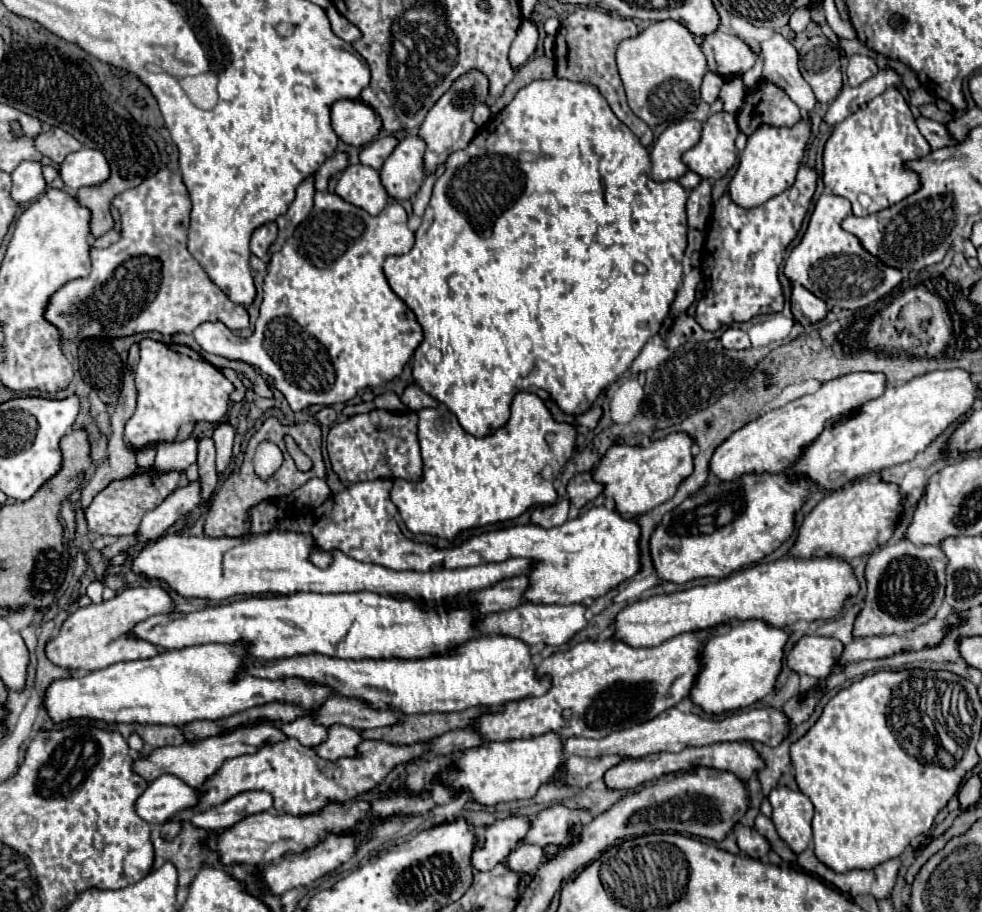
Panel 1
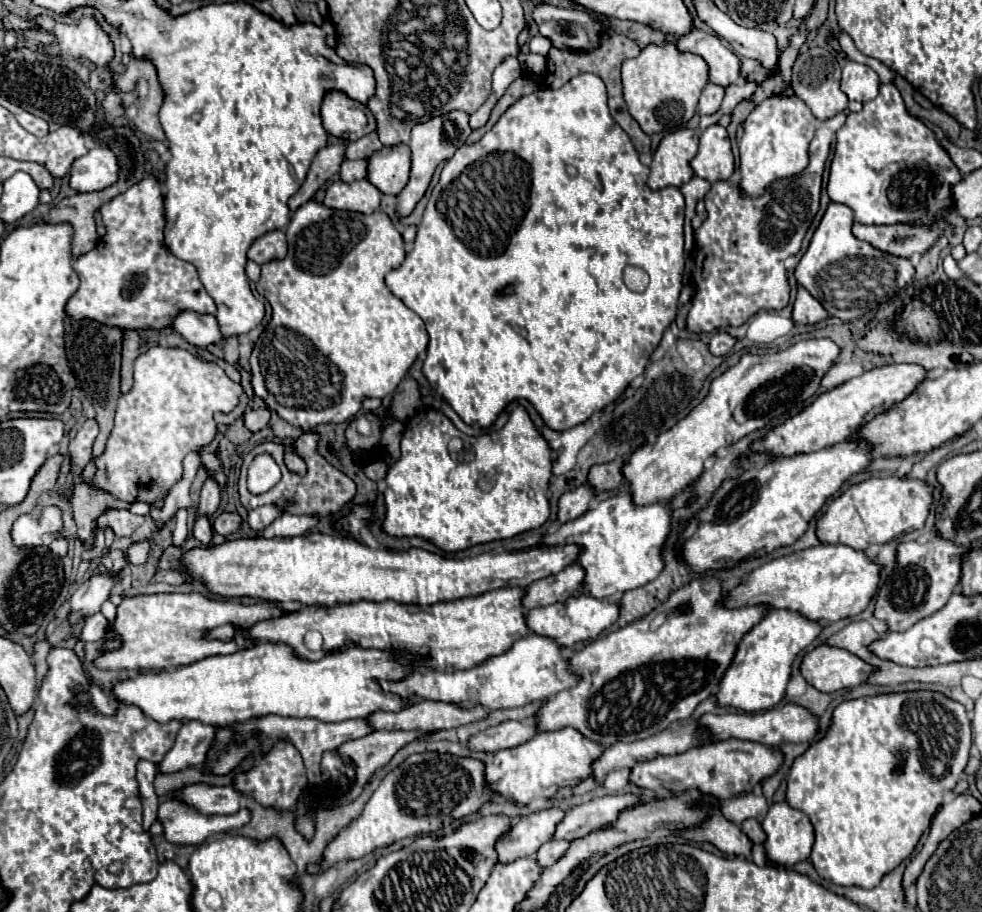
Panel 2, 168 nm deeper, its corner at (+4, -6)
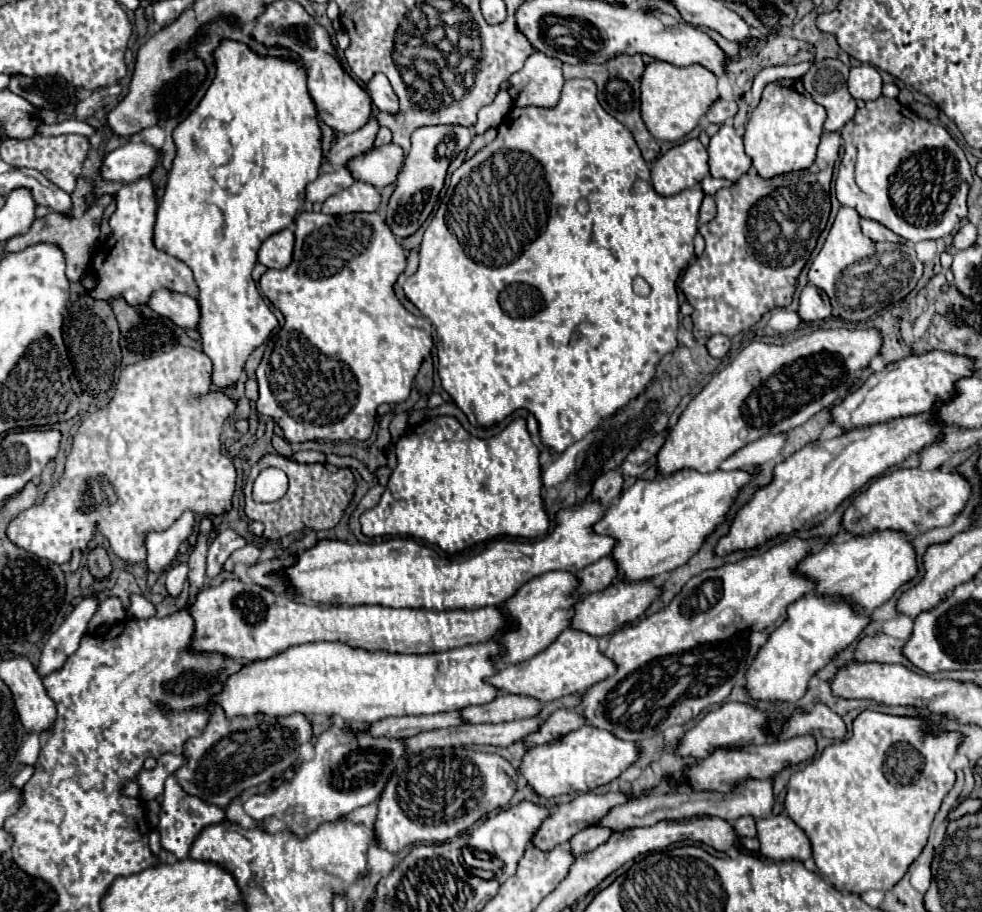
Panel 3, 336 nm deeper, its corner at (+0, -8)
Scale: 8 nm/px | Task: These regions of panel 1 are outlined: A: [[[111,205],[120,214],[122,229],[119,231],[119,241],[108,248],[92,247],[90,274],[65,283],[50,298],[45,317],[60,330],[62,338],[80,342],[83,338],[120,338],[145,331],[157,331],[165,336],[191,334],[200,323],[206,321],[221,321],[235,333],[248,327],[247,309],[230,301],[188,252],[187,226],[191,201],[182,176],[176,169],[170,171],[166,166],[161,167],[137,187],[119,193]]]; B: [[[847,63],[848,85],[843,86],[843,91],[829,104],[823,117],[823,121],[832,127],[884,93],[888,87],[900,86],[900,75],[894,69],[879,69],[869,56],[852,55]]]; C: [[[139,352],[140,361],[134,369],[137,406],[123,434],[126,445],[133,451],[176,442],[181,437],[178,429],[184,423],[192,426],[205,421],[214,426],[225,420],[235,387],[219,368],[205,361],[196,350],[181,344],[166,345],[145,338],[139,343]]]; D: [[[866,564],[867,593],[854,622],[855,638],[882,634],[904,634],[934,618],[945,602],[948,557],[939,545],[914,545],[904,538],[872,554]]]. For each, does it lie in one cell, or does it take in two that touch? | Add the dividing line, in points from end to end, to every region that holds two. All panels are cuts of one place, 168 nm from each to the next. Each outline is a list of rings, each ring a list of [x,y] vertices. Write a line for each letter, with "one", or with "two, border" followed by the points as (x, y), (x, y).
A: one
B: two, border (879, 69), (857, 87), (846, 85)
C: one
D: one

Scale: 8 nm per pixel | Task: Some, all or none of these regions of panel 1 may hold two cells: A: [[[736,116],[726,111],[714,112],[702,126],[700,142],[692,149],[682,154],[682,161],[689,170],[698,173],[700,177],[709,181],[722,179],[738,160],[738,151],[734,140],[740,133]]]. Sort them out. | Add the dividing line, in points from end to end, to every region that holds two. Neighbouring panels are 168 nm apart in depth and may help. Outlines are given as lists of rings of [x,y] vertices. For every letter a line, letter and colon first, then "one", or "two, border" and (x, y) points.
A: one

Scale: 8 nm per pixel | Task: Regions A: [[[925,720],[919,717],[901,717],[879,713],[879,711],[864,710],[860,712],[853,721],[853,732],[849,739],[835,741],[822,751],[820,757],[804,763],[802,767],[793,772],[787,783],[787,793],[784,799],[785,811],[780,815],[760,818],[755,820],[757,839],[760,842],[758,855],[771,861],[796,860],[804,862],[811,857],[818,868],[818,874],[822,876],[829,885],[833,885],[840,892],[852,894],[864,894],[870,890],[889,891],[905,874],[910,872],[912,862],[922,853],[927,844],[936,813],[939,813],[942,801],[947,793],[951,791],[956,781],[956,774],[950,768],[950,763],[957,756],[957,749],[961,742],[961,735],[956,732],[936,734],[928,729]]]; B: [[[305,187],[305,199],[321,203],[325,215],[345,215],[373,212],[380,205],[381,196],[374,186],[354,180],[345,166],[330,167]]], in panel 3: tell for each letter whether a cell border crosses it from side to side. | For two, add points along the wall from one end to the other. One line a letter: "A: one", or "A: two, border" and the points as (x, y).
A: two, border (785, 811), (787, 816), (806, 835), (812, 856)
B: two, border (354, 180), (345, 188), (330, 194), (321, 203)

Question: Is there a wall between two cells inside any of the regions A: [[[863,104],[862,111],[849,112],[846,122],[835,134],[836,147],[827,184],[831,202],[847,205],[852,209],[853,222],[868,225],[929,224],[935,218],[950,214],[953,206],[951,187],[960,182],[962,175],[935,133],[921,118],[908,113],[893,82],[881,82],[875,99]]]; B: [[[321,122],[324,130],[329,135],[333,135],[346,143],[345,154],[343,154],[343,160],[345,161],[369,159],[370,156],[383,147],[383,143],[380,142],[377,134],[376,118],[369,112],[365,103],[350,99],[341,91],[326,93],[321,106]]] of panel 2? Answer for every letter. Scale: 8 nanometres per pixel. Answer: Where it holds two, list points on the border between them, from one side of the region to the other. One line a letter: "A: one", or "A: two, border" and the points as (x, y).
A: one
B: two, border (376, 132), (371, 131), (346, 143)

